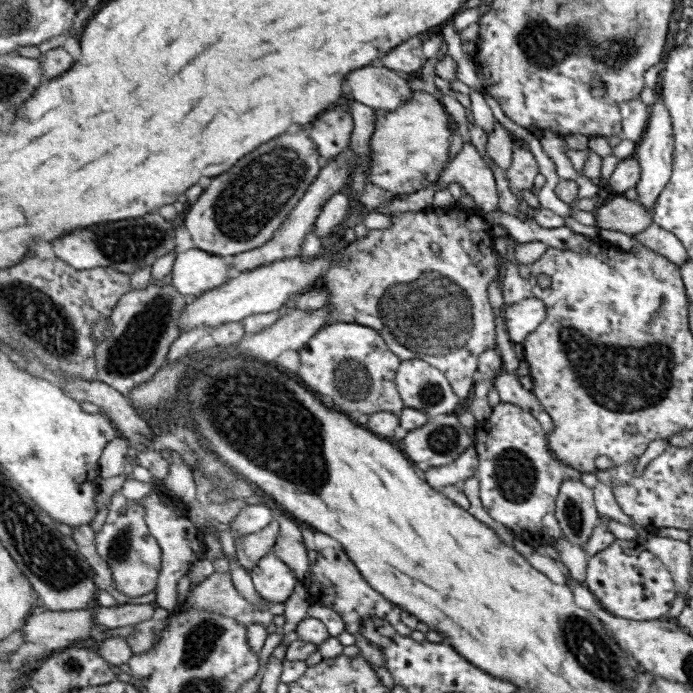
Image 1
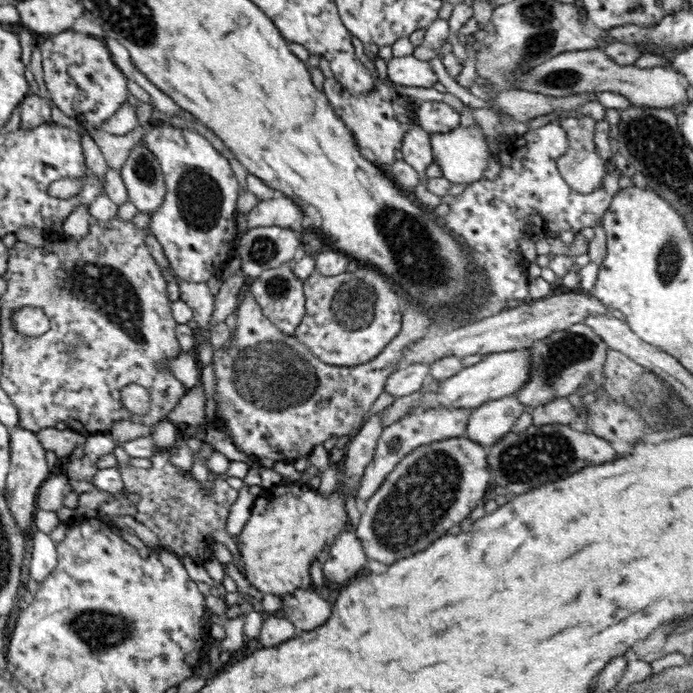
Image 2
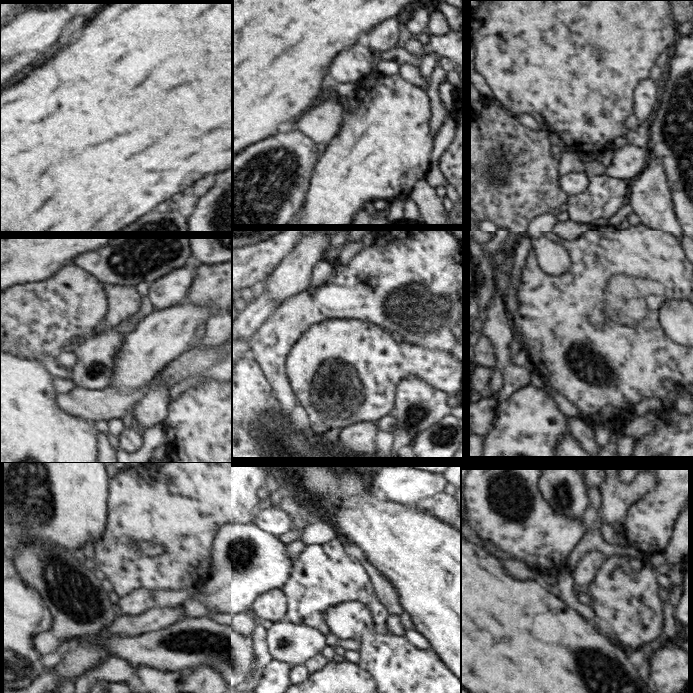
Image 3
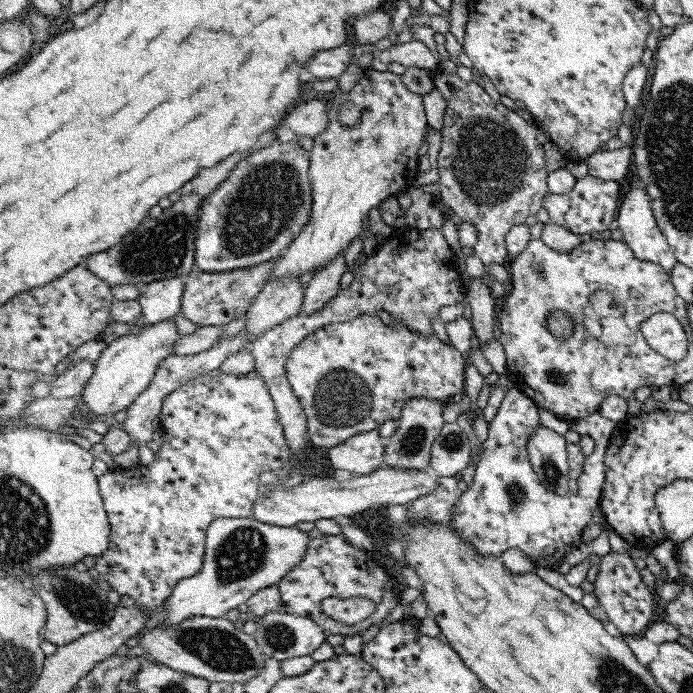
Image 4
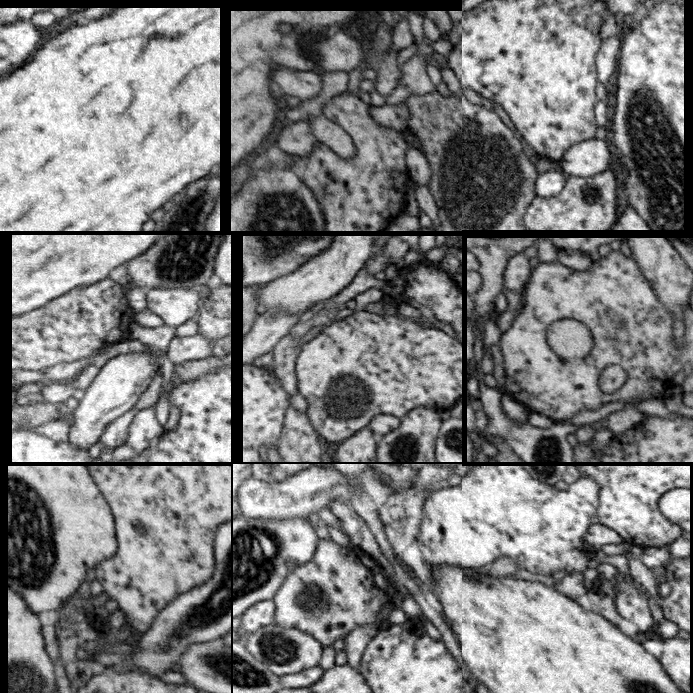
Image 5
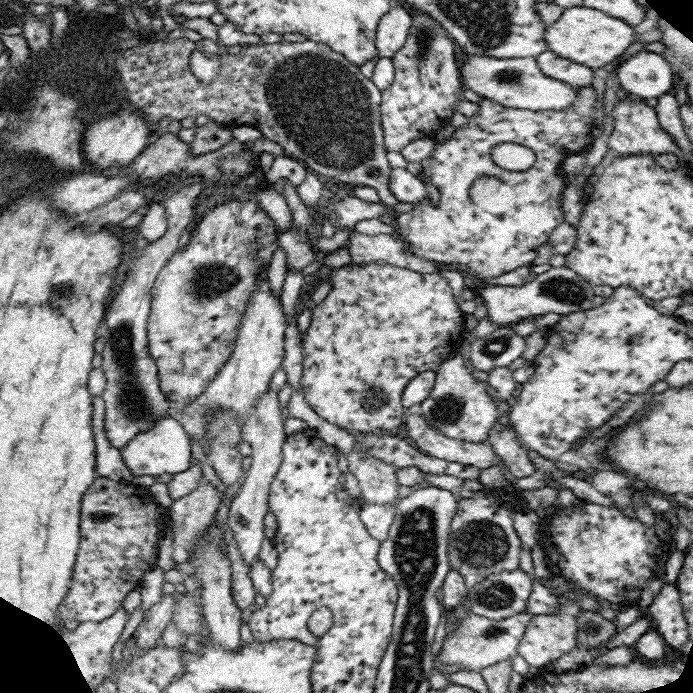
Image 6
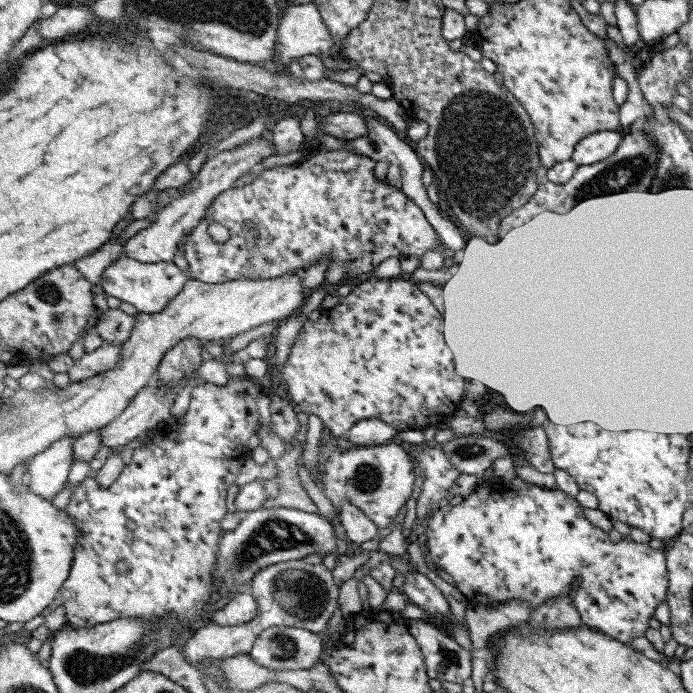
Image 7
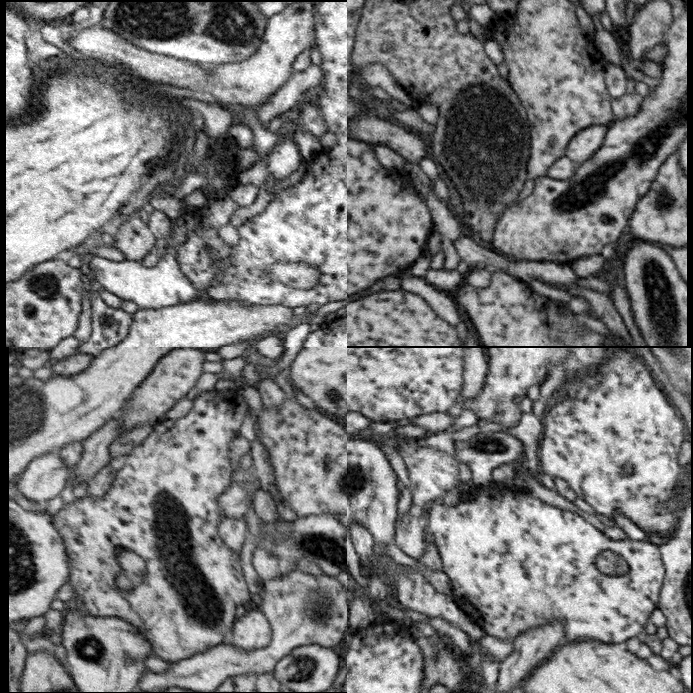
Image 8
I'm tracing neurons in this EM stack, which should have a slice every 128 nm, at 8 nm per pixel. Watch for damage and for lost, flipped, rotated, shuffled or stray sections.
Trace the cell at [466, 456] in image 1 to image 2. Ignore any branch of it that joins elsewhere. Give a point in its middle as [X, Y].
[279, 210]

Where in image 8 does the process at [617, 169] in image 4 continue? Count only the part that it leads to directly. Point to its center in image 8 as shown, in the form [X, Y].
[585, 146]

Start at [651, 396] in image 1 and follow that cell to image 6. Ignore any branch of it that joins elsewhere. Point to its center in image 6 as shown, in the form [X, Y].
[501, 234]

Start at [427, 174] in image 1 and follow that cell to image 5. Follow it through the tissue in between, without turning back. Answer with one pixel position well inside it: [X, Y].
[358, 198]

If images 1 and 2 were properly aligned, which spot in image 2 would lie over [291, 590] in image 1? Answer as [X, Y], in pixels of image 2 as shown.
[417, 112]

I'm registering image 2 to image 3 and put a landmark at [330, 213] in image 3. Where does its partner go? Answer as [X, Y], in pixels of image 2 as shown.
[353, 468]

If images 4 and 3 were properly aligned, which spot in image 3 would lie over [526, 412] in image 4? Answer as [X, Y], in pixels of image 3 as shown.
[537, 402]

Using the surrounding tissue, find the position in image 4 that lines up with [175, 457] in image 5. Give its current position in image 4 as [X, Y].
[164, 463]

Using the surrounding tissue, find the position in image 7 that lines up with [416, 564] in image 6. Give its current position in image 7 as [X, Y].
[239, 564]

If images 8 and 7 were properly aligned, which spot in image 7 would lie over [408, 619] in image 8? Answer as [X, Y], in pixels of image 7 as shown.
[403, 612]

